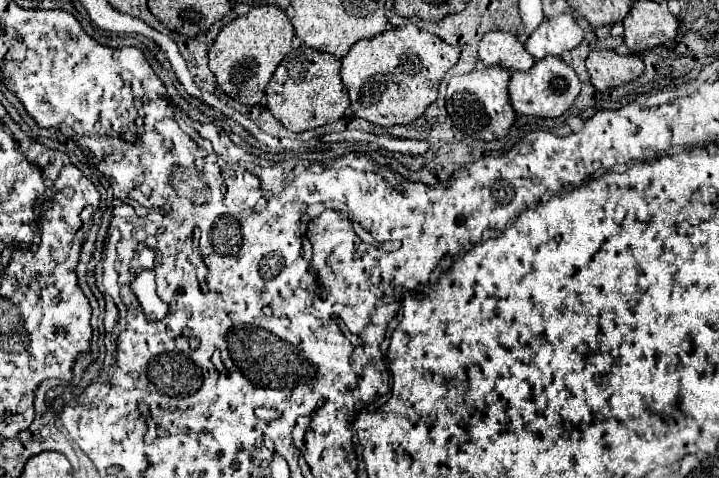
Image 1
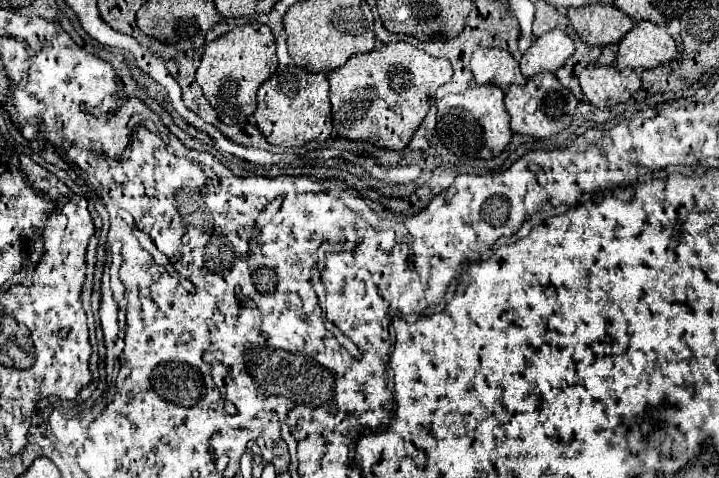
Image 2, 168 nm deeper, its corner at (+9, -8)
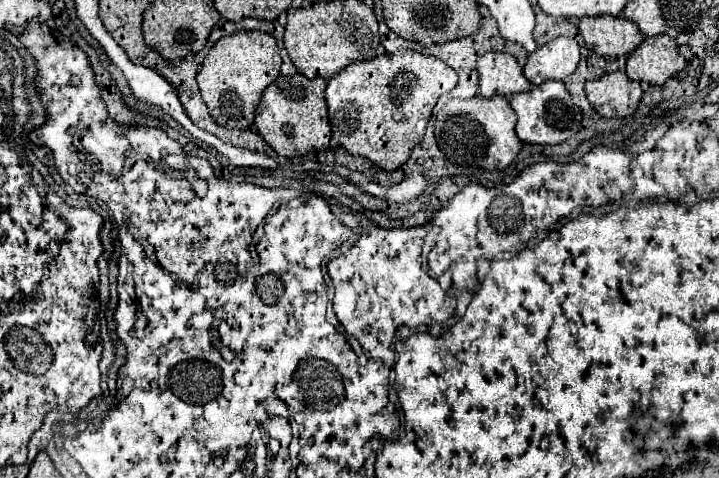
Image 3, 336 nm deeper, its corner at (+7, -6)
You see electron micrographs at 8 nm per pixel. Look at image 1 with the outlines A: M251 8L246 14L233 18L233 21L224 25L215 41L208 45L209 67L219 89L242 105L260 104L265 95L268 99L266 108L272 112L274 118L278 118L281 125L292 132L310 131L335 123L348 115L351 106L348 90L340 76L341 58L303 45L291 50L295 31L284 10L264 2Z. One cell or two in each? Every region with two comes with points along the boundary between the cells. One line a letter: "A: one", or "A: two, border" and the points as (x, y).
A: two, border (291, 50), (277, 64), (265, 86), (265, 94)

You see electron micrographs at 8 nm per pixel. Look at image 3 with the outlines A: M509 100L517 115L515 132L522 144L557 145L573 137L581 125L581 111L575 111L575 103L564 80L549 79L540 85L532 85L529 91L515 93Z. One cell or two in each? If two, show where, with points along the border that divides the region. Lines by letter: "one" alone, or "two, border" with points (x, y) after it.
A: one

